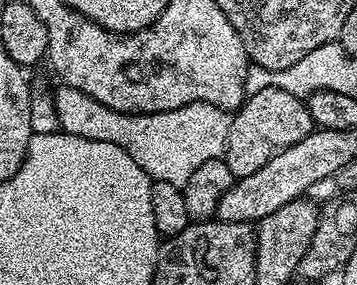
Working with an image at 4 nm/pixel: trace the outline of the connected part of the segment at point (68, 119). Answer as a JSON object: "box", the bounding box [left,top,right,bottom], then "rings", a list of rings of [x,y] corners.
{"box":[56,84,229,186],"rings":[[[61,84],[56,93],[56,117],[60,120],[59,128],[70,135],[78,135],[82,139],[94,139],[102,143],[114,143],[146,171],[146,175],[153,181],[162,183],[174,183],[183,186],[202,163],[210,163],[210,159],[221,159],[224,156],[226,139],[228,138],[229,110],[219,109],[210,103],[190,103],[186,107],[178,107],[174,111],[162,111],[161,113],[123,113],[106,107],[106,103],[98,103],[90,95],[78,91],[74,87]]]}

